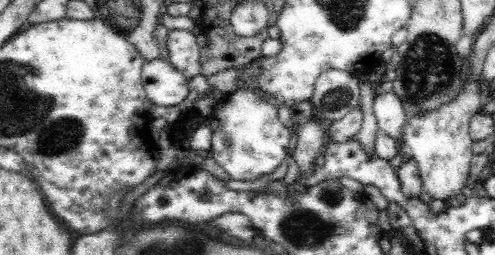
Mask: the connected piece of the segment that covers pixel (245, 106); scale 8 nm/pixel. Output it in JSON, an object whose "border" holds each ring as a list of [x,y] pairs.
{"border":[[[245,84],[238,90],[224,92],[224,96],[215,102],[209,116],[209,126],[212,133],[210,151],[213,152],[213,159],[225,169],[231,179],[251,181],[258,177],[273,173],[287,155],[291,133],[280,120],[277,113],[278,107],[264,96],[259,89],[250,84]]]}

